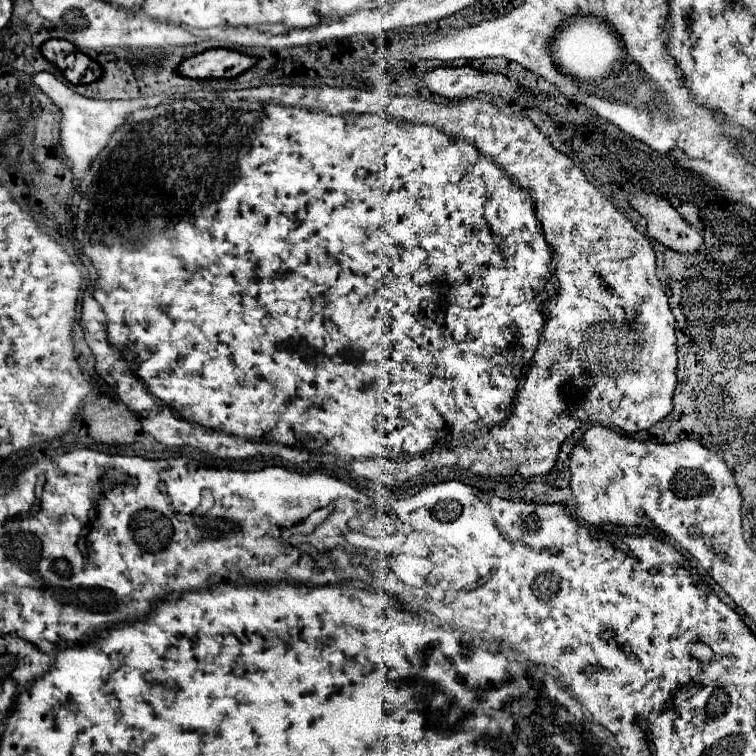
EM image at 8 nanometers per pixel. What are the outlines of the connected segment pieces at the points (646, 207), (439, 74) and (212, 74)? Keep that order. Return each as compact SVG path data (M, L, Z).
M633 192L629 196L629 202L647 220L647 232L651 234L651 238L659 240L663 246L683 254L705 250L703 236L693 226L689 226L663 198L655 194Z
M439 66L427 72L421 78L421 82L427 90L445 98L467 98L479 92L491 92L497 96L513 98L517 86L503 74L489 74L469 66L461 66L461 68Z
M217 48L183 60L179 66L179 74L187 78L197 78L197 80L235 78L253 64L255 64L255 58L243 56L235 50Z

